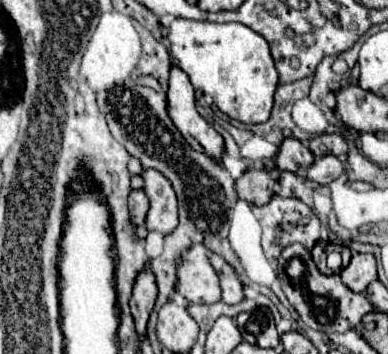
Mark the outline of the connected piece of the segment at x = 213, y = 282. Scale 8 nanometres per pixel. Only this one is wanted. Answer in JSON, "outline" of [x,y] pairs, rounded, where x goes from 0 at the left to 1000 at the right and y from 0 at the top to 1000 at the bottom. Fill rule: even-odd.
{"outline":[[[497,692],[456,766],[456,822],[492,856],[554,856],[570,845],[564,777],[539,737],[528,692]]]}

